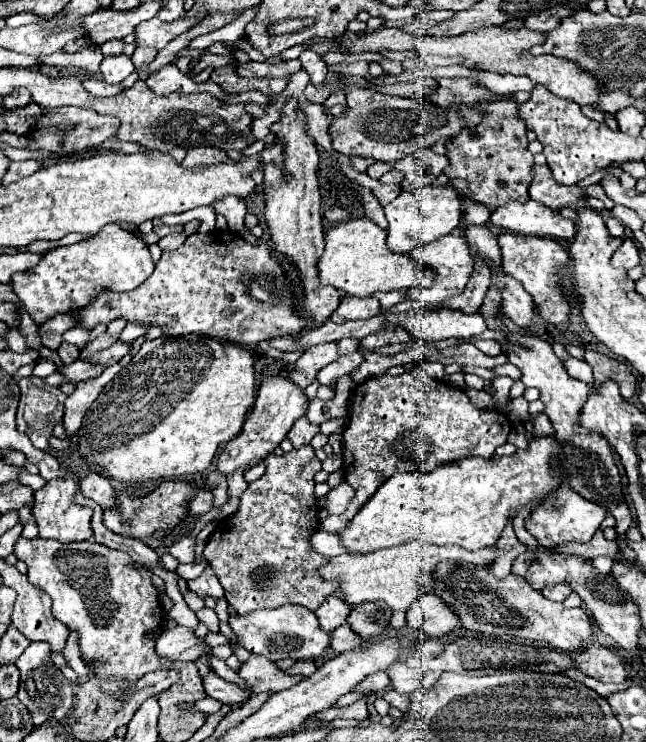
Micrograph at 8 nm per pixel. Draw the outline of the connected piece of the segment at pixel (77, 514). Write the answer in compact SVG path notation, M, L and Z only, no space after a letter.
M62 455L58 461L60 461L60 467L66 471L66 477L46 481L46 485L42 489L34 491L32 513L36 517L36 523L38 523L38 529L40 529L40 537L44 537L44 539L58 539L62 543L88 541L88 539L92 539L92 527L90 527L92 509L90 507L82 507L82 505L78 505L74 501L74 497L78 493L80 477L68 465L68 457Z

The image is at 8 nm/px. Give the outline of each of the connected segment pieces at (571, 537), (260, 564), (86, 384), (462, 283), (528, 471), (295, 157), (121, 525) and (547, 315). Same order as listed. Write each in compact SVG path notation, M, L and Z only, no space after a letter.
M562 485L558 495L554 495L554 503L550 503L550 507L538 507L538 511L532 511L532 515L524 523L526 523L526 529L530 531L530 535L536 537L540 545L554 547L558 543L566 543L566 541L588 543L594 537L594 533L600 529L600 523L606 519L606 515L608 515L606 507L586 501L576 491L570 491L568 485Z
M302 445L286 453L284 457L268 455L264 459L266 473L252 481L242 495L240 509L218 523L214 533L208 537L204 547L204 557L210 561L216 577L224 587L224 597L230 607L238 615L248 615L250 611L258 609L278 609L286 603L302 605L306 609L318 609L320 603L338 589L338 581L324 581L320 577L320 567L328 563L326 555L320 555L312 549L310 539L320 527L318 519L318 505L314 495L314 473L320 471L320 461L314 455L312 445Z
M110 365L104 369L102 375L82 381L76 385L76 391L66 399L66 413L64 413L64 431L66 431L66 439L70 439L78 427L82 425L82 419L86 415L86 411L90 409L90 405L94 403L94 399L98 397L98 393L102 391L102 387L120 371L120 365Z
M450 233L434 243L428 243L428 245L422 245L422 247L416 247L412 251L412 257L420 263L420 265L426 265L426 267L432 267L436 271L436 285L430 287L430 289L424 289L424 287L416 287L416 289L406 289L404 293L418 301L420 305L426 305L426 303L436 303L436 301L444 301L444 299L450 299L454 295L460 295L466 289L466 283L470 281L470 275L474 273L474 257L470 253L470 245L466 243L466 239L462 239L460 233Z
M544 435L534 437L526 449L518 449L508 457L466 457L454 463L444 463L430 473L396 473L374 493L366 505L362 505L348 529L340 533L344 547L348 547L352 553L372 553L416 539L434 545L460 545L468 551L496 545L510 519L514 519L524 507L534 509L544 505L548 497L566 481L564 463L568 457L564 455L564 449L568 445L570 443L560 443L552 435Z
M288 99L282 107L282 117L272 125L272 133L276 133L278 141L286 145L286 169L292 175L292 181L282 183L282 171L278 167L266 167L264 181L266 181L266 221L270 227L270 235L274 241L274 249L278 253L288 255L302 275L302 285L306 289L306 303L304 311L312 317L316 325L324 323L332 311L340 303L340 291L336 287L320 283L318 275L318 261L324 253L324 231L322 231L322 215L320 215L320 189L316 179L318 167L318 147L314 137L306 133L308 121L306 113L298 107L296 99Z
M162 481L158 483L150 493L136 495L130 489L124 489L118 493L118 505L104 511L104 525L110 531L116 531L120 535L138 537L140 541L148 541L150 547L158 547L162 541L152 541L150 535L158 529L174 529L186 515L186 501L194 495L198 487L204 487L204 483L182 483L182 481Z
M504 233L498 237L498 243L502 249L504 271L512 275L516 281L520 281L522 287L534 297L534 303L538 305L538 313L548 323L568 321L568 313L570 313L568 295L560 287L560 277L558 277L558 269L568 263L568 253L560 247L560 243L550 237L532 237L518 233Z

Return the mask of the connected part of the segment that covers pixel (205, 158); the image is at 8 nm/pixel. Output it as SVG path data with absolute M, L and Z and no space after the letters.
M192 147L186 153L182 165L190 169L190 167L196 167L196 165L200 167L200 165L228 163L228 161L230 161L230 157L226 157L226 153L222 149L218 149L218 147Z

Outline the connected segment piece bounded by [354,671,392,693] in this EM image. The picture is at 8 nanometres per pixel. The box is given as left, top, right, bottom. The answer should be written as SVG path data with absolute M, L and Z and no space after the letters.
M378 671L378 673L372 673L364 683L360 683L360 687L354 687L356 693L364 693L364 691L384 691L392 685L390 677L384 673L384 671Z

